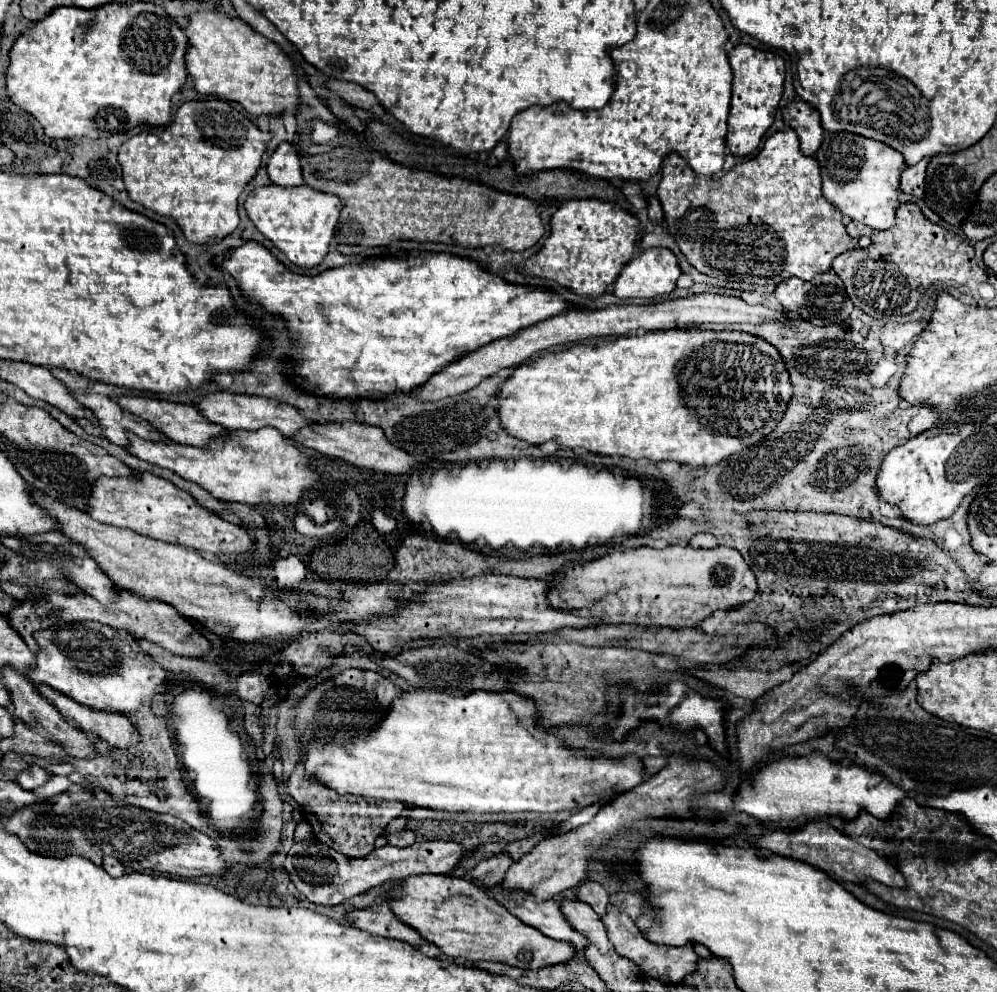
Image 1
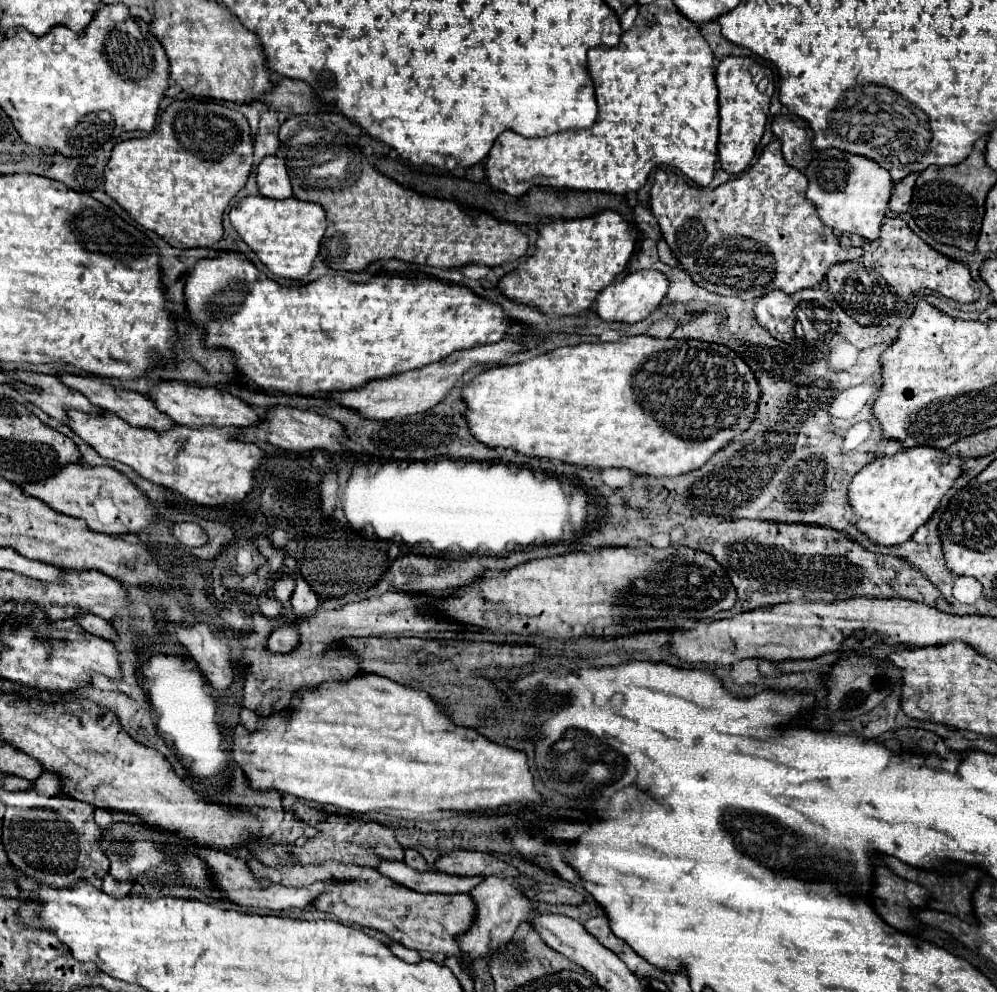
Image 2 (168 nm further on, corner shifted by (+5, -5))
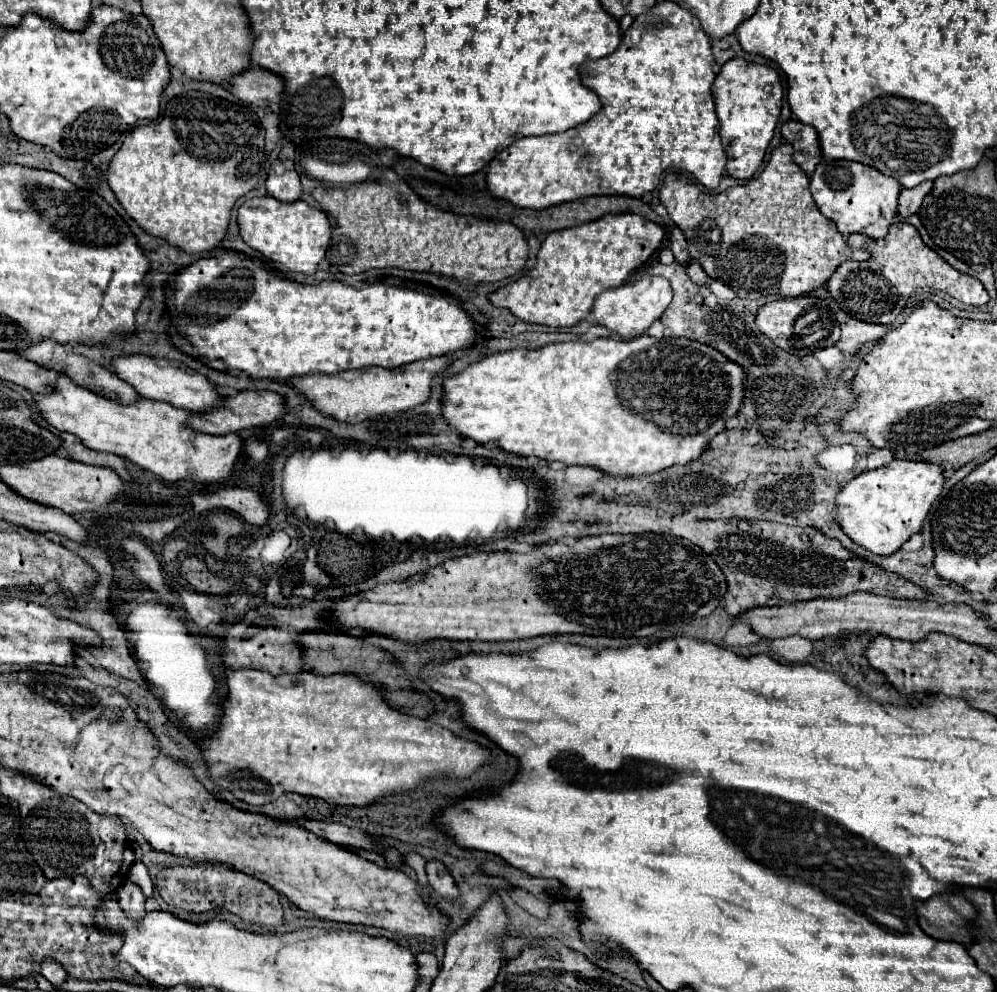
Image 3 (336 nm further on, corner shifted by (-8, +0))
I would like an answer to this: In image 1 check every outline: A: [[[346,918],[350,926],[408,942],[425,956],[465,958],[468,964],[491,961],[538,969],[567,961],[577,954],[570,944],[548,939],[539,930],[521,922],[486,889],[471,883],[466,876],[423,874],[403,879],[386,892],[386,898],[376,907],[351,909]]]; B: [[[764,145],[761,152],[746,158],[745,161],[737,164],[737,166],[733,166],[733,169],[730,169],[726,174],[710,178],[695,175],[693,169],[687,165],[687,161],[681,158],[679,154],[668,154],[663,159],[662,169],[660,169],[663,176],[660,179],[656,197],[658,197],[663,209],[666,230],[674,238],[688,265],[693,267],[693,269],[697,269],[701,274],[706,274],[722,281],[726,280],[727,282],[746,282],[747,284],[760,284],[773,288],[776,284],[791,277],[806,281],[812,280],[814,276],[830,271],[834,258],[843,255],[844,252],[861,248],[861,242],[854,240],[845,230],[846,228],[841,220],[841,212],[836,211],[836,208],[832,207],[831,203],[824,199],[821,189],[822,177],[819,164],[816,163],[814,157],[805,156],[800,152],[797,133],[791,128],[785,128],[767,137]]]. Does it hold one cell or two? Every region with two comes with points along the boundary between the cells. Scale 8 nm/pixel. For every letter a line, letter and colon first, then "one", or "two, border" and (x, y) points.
A: two, border (387, 897), (390, 910), (401, 921), (432, 943), (443, 955)
B: one

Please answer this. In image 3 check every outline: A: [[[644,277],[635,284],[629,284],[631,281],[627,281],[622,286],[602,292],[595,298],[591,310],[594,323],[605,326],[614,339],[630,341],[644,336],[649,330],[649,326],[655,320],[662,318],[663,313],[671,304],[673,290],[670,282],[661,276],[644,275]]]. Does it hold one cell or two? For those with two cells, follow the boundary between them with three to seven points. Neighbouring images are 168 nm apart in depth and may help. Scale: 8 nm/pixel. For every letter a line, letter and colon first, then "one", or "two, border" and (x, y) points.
A: one

